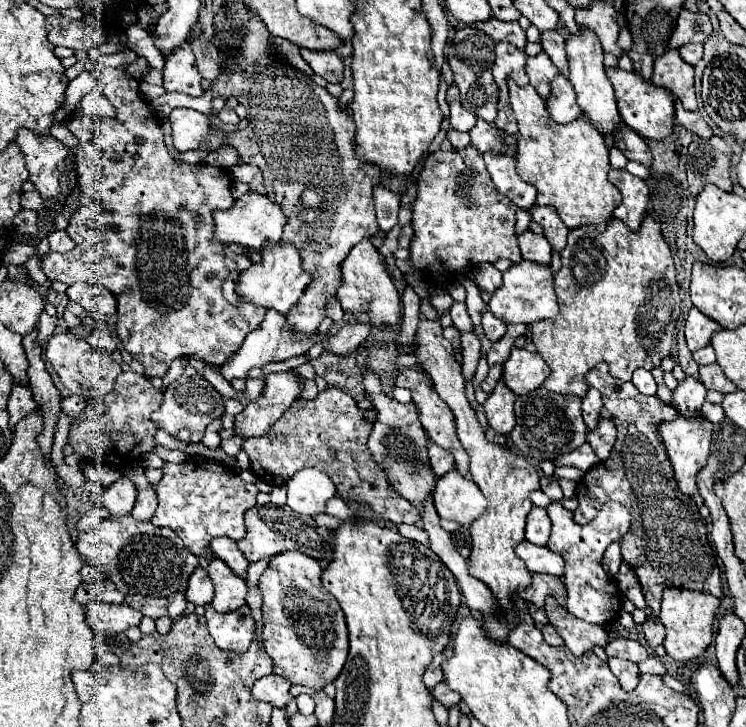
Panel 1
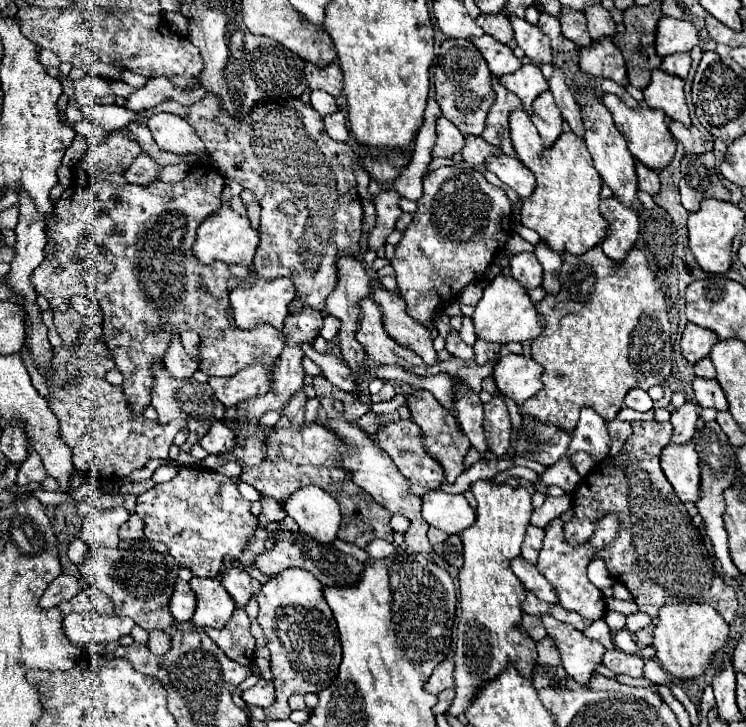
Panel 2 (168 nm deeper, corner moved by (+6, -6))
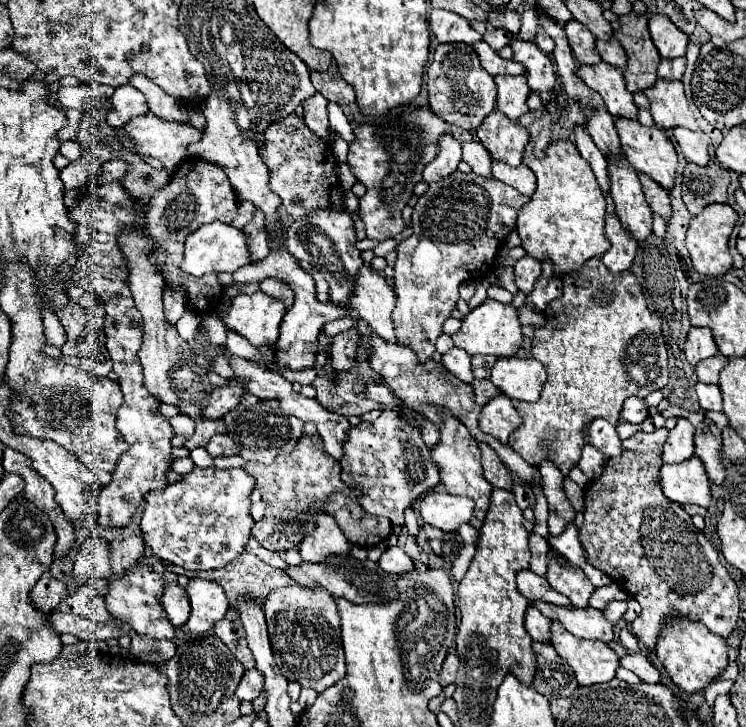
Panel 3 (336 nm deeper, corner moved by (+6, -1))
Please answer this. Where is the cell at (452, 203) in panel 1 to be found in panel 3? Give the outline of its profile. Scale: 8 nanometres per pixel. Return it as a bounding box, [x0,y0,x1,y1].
[392,171,528,363]

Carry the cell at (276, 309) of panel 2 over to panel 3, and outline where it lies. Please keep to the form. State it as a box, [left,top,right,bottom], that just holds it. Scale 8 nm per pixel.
[224,291,286,347]

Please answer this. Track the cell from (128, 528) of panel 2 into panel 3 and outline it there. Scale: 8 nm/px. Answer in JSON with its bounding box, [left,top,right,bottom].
[110,535,144,575]

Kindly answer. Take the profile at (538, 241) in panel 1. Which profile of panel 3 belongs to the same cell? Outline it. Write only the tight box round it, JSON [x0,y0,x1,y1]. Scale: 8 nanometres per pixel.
[514,255,542,293]

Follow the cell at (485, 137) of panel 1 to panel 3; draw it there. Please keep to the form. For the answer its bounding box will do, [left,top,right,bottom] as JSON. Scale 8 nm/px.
[462,139,492,177]

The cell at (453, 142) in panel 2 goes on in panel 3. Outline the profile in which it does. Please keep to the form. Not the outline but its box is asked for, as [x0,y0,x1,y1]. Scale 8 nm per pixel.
[422,133,462,183]

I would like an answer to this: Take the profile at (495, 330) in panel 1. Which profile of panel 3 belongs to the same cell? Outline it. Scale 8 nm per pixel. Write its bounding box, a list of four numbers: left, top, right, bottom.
[472,355,496,379]

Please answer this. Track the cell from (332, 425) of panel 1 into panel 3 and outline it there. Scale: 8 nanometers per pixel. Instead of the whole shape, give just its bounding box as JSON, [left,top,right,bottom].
[244,433,392,551]

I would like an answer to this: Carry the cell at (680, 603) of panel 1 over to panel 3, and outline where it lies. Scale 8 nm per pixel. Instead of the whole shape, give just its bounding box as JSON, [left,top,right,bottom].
[656,615,728,693]

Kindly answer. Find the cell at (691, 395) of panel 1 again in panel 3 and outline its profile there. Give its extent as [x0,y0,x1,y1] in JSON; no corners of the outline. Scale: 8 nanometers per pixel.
[664,417,694,463]

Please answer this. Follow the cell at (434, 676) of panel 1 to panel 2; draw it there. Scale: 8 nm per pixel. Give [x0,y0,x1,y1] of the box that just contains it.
[424,658,454,694]

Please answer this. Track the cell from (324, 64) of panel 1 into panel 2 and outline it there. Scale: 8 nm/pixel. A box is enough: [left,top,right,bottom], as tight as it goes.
[304,62,344,96]

